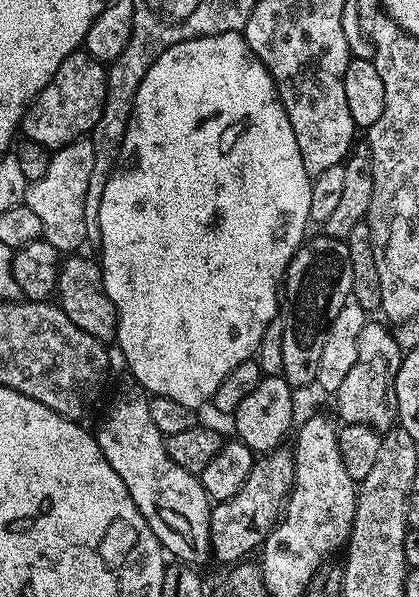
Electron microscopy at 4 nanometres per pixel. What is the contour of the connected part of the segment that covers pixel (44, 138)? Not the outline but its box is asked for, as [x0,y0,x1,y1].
[22,51,108,150]

